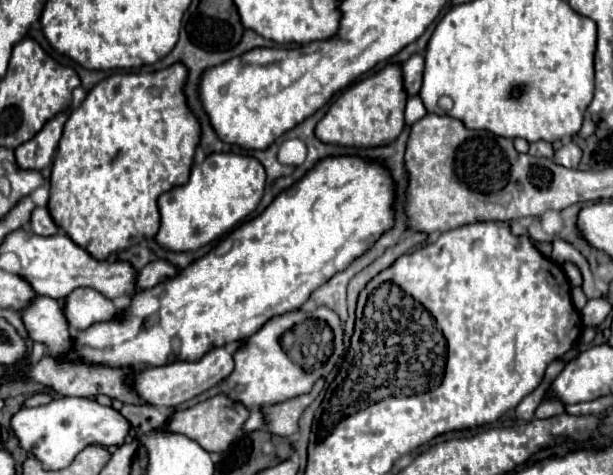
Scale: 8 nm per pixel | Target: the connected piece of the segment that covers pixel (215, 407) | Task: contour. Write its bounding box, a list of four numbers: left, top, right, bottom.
[166,395,250,453]

